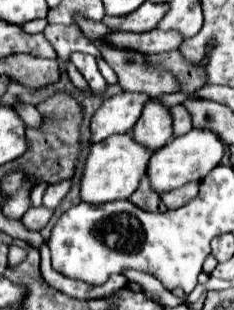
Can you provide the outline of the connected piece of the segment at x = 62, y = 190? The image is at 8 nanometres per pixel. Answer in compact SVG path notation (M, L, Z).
M70 181L48 185L48 189L46 189L44 197L42 197L42 205L46 209L56 209L56 205L62 201L62 197L68 193L68 189L70 189Z

